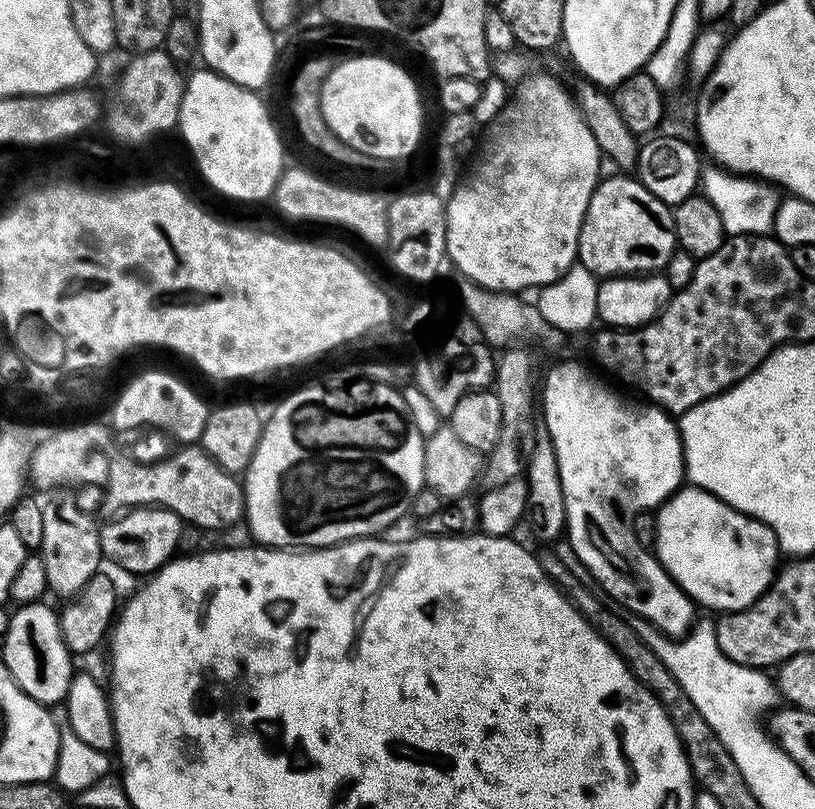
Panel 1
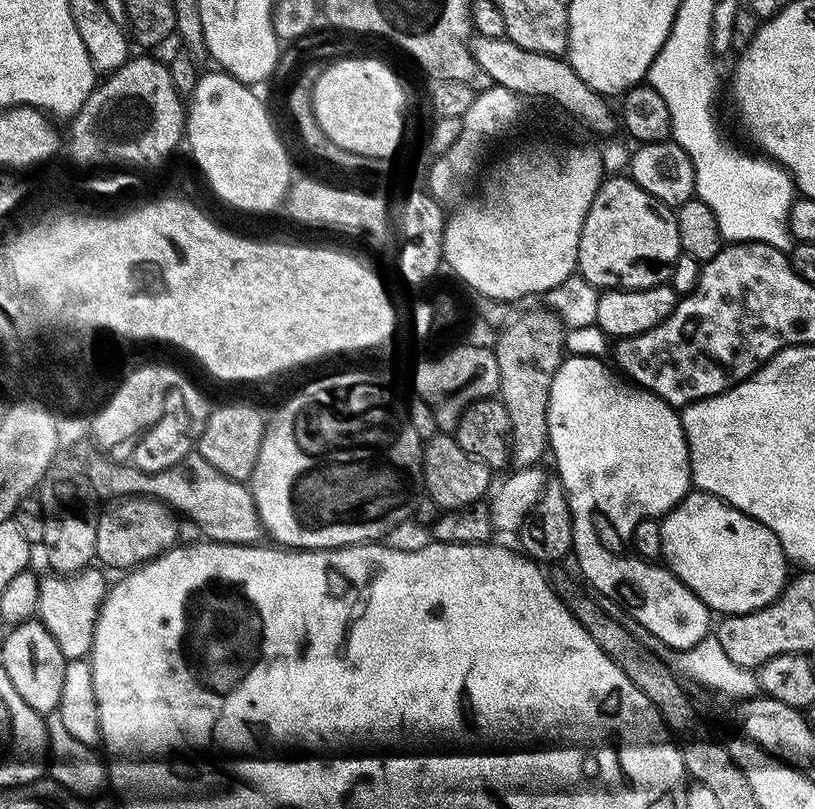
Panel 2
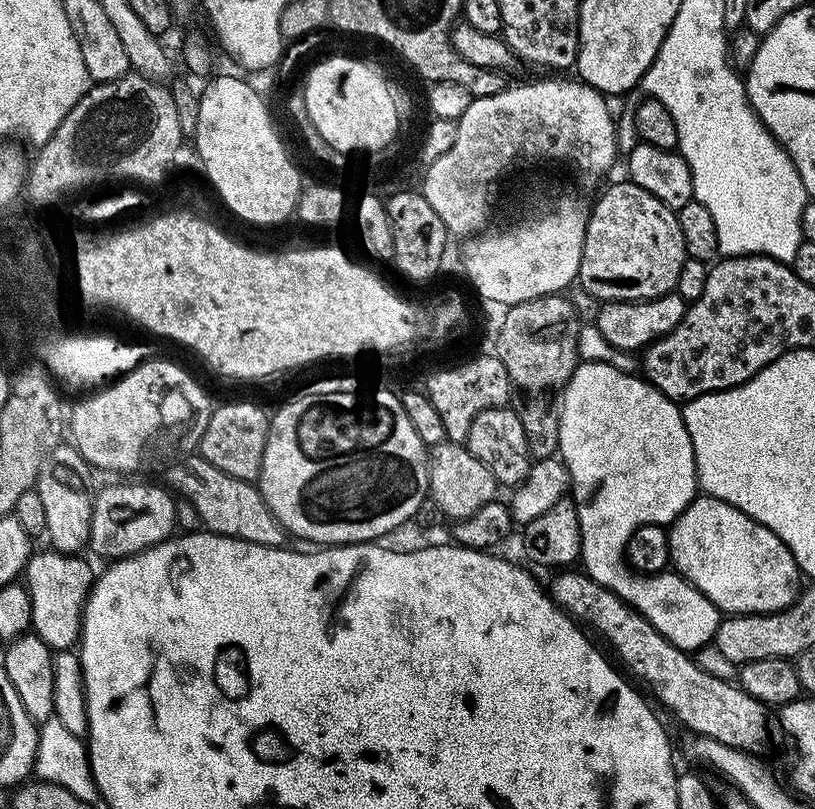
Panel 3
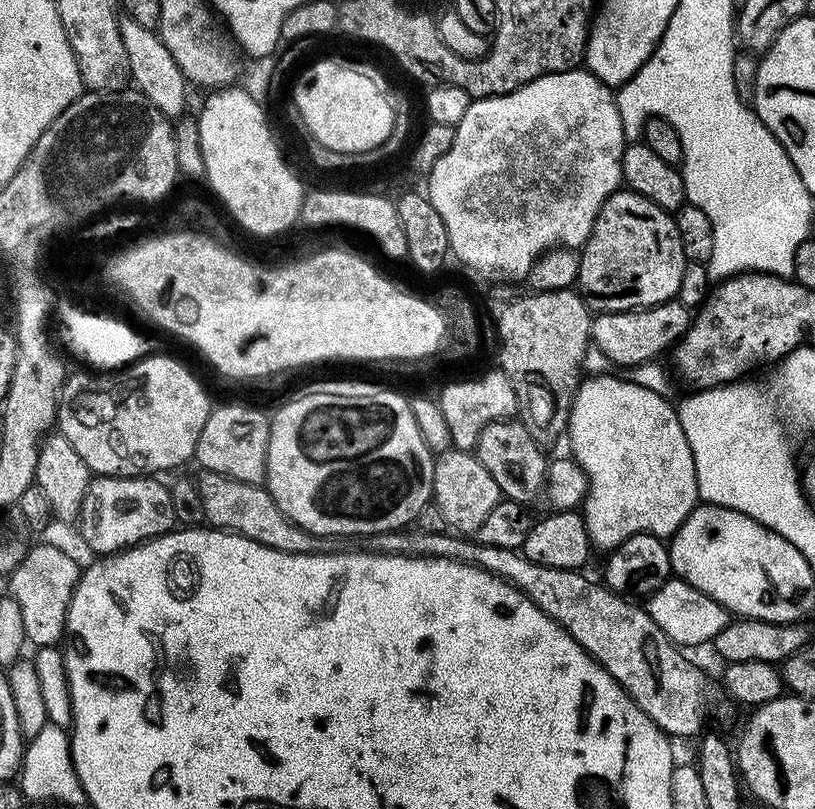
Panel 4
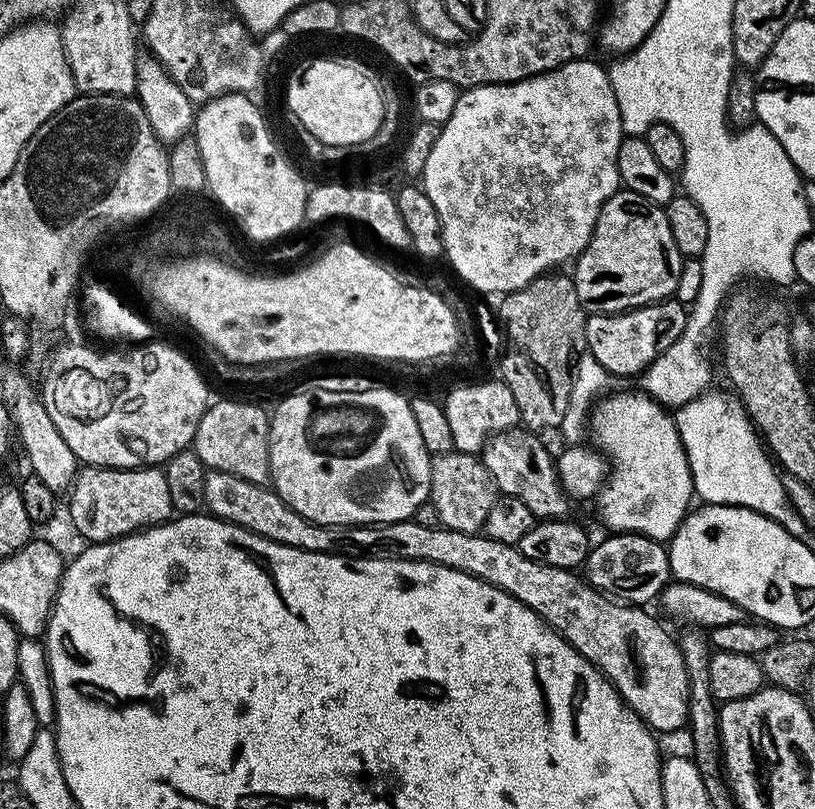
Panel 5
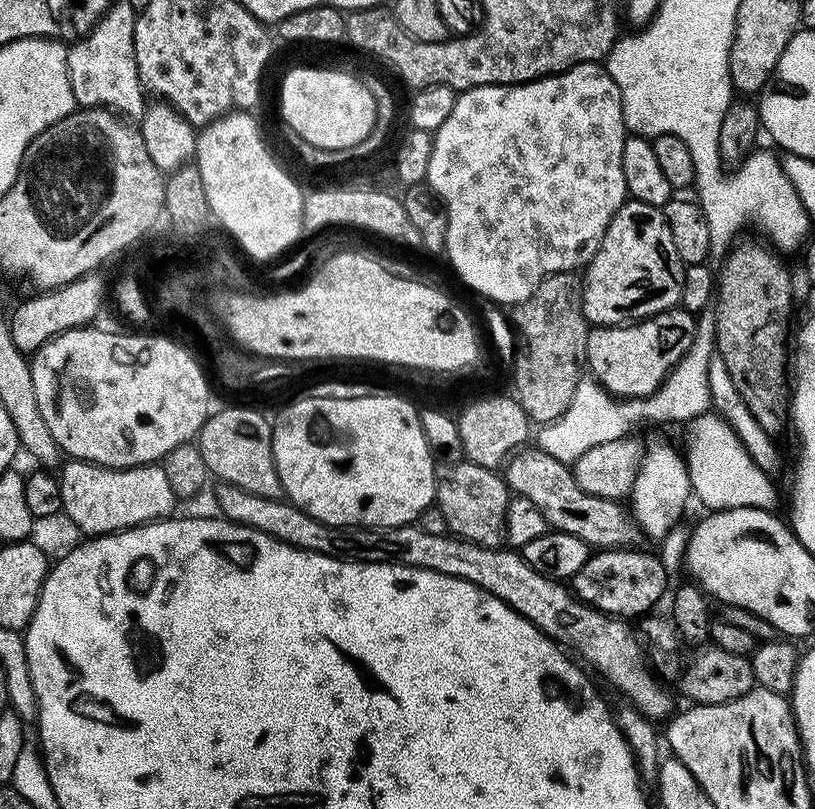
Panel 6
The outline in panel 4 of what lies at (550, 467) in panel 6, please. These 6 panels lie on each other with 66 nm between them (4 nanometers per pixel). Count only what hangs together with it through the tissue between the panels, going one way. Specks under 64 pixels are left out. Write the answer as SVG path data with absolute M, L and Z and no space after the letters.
M509 418L490 422L482 432L474 455L486 470L490 470L490 478L498 482L501 497L516 500L519 504L532 506L536 499L541 499L548 483L549 457L544 457L541 441L535 440L530 430L519 419Z

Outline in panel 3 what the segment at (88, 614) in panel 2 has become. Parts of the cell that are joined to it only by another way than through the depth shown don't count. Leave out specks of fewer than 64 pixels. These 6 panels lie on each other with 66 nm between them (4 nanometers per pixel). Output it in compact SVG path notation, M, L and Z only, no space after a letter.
M55 550L47 551L33 551L31 558L28 560L28 565L24 567L22 583L30 594L31 631L36 639L43 642L45 649L51 650L53 653L67 652L79 641L80 625L84 623L84 603L88 601L88 594L92 591L94 575L83 555Z

